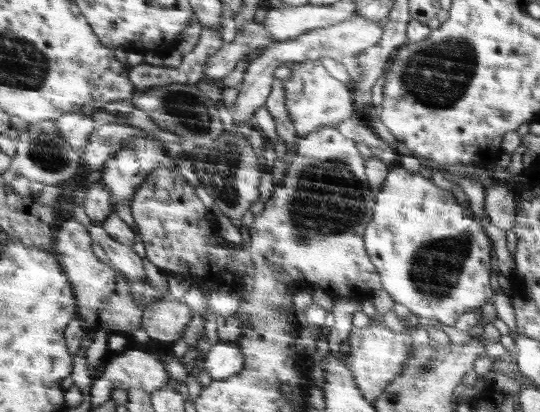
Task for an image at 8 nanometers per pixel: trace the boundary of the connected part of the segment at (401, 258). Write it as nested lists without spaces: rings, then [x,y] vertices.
[[[401,166],[388,170],[377,197],[375,217],[365,231],[366,250],[375,269],[382,273],[384,291],[413,312],[414,320],[433,319],[453,327],[463,314],[479,309],[493,296],[487,276],[491,242],[471,218],[477,215],[477,210],[469,214],[465,208],[451,206],[449,214],[449,192],[423,178],[417,169],[406,170]]]

